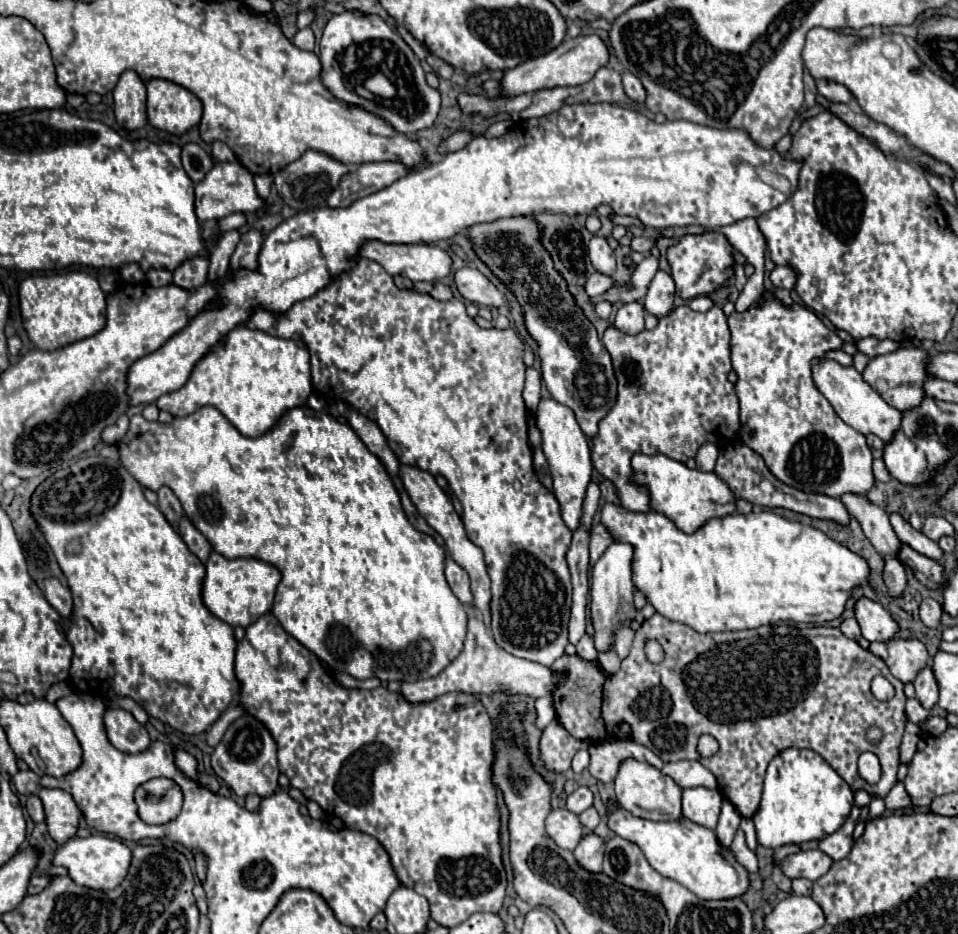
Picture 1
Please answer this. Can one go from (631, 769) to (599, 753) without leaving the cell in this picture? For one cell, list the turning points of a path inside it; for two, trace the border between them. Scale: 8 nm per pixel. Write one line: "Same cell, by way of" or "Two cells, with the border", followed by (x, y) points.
Two cells, with the border (614, 782), (621, 763), (629, 759), (647, 762), (650, 766), (661, 770)

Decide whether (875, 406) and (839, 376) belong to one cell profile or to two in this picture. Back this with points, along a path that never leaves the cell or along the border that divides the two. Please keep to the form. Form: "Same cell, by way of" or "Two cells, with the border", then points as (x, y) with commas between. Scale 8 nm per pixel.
Same cell, by way of (856, 394)

